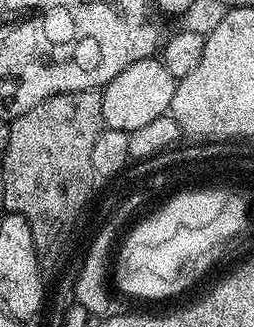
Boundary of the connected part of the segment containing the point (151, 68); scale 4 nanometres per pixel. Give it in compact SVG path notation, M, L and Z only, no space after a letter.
M151 57L128 65L124 73L116 73L116 77L101 88L103 124L109 130L127 133L149 125L155 117L169 112L175 86L176 80L168 73L161 58Z

